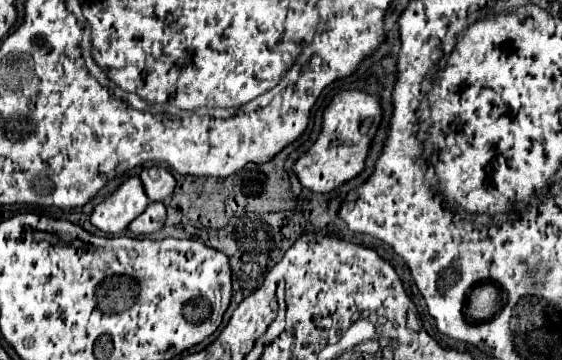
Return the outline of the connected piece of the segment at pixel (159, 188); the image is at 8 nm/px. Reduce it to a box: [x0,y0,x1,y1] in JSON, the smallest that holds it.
[140,166,176,202]

